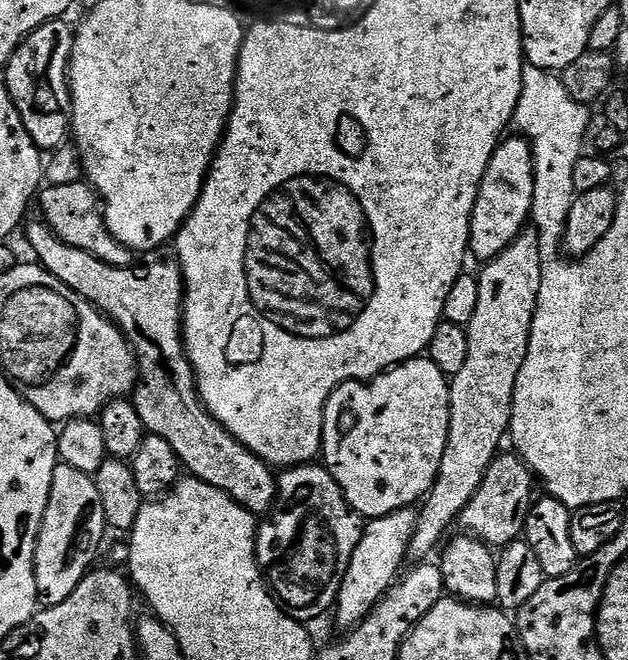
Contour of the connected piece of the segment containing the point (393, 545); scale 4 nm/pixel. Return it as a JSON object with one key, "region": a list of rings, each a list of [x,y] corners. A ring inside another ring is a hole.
{"region":[[[411,507],[392,512],[390,515],[373,517],[361,529],[358,545],[354,548],[346,570],[346,577],[342,578],[342,586],[336,595],[336,624],[344,628],[340,630],[351,630],[363,622],[390,591],[403,569],[404,560],[407,561],[408,548],[416,525],[417,511]]]}

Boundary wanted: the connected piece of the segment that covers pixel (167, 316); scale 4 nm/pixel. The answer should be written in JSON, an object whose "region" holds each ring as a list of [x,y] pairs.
{"region":[[[43,222],[29,223],[28,244],[36,251],[35,259],[40,267],[45,268],[58,282],[70,286],[74,294],[82,294],[82,298],[90,301],[99,312],[104,313],[120,333],[128,339],[132,347],[132,355],[136,357],[138,383],[131,397],[133,406],[138,410],[138,418],[142,418],[145,433],[152,433],[168,442],[179,463],[183,465],[197,480],[206,482],[218,490],[222,490],[234,502],[238,502],[246,511],[253,514],[267,514],[272,511],[276,502],[277,477],[273,469],[258,458],[238,438],[234,438],[220,423],[208,413],[208,407],[200,401],[200,392],[196,389],[196,375],[192,364],[188,361],[188,353],[184,351],[182,339],[182,307],[184,305],[184,276],[180,273],[180,263],[173,249],[165,246],[158,254],[147,257],[145,264],[119,268],[110,266],[98,258],[94,258],[86,250],[78,250],[69,244],[63,244]]]}

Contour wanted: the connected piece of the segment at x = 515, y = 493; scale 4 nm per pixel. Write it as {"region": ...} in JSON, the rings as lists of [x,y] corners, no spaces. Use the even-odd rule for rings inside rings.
{"region":[[[515,454],[504,455],[497,455],[496,461],[488,467],[486,478],[482,478],[482,486],[478,486],[478,494],[470,498],[458,521],[465,533],[483,540],[489,546],[503,546],[511,540],[521,539],[528,509],[534,503],[534,477],[528,463]]]}

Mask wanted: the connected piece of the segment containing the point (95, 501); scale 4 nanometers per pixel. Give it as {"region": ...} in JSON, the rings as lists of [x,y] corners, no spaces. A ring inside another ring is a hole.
{"region":[[[57,463],[54,478],[50,482],[50,498],[46,502],[42,526],[36,539],[36,599],[40,608],[58,606],[66,602],[70,594],[74,594],[78,582],[82,582],[84,575],[97,563],[96,555],[100,552],[104,532],[106,533],[106,525],[102,514],[102,497],[98,495],[95,479],[82,470],[74,470],[74,466]]]}

